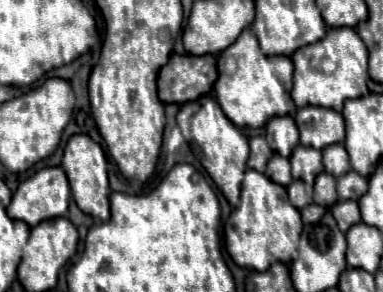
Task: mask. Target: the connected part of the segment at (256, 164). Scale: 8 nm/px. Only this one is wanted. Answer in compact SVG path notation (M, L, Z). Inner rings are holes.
M252 137L250 139L250 159L248 159L248 167L264 173L268 159L272 157L272 149L268 147L264 137Z

